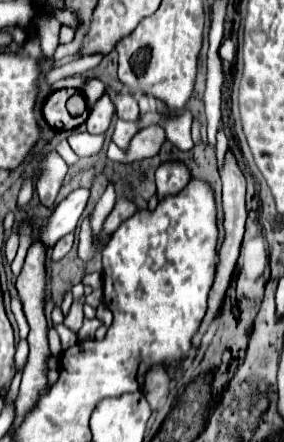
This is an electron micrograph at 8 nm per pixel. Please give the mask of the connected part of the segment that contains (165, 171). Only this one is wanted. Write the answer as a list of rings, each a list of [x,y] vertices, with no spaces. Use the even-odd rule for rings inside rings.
[[[168,161],[162,163],[156,169],[156,187],[158,187],[158,199],[162,199],[164,195],[176,195],[178,191],[182,191],[186,187],[186,183],[190,181],[190,169],[188,165],[180,163],[180,161]]]

